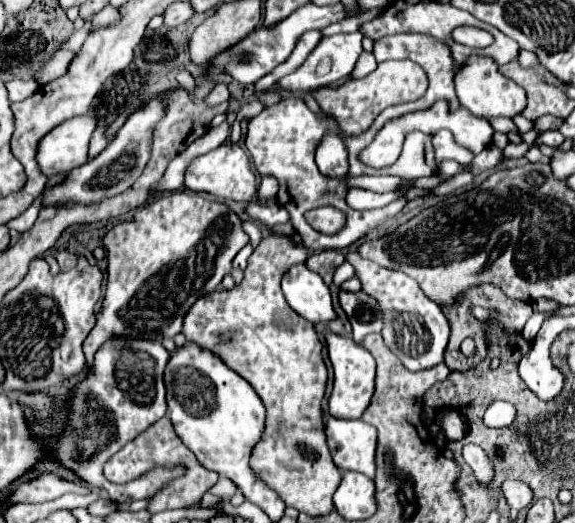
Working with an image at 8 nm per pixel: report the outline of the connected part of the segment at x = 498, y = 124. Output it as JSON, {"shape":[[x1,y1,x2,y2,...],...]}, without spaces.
{"shape":[[499,116,499,118,487,118,489,122,491,122,491,126,493,126,493,130,499,130,499,132,517,132,517,128,515,128,515,124,511,122,511,118,505,118,505,116]]}

